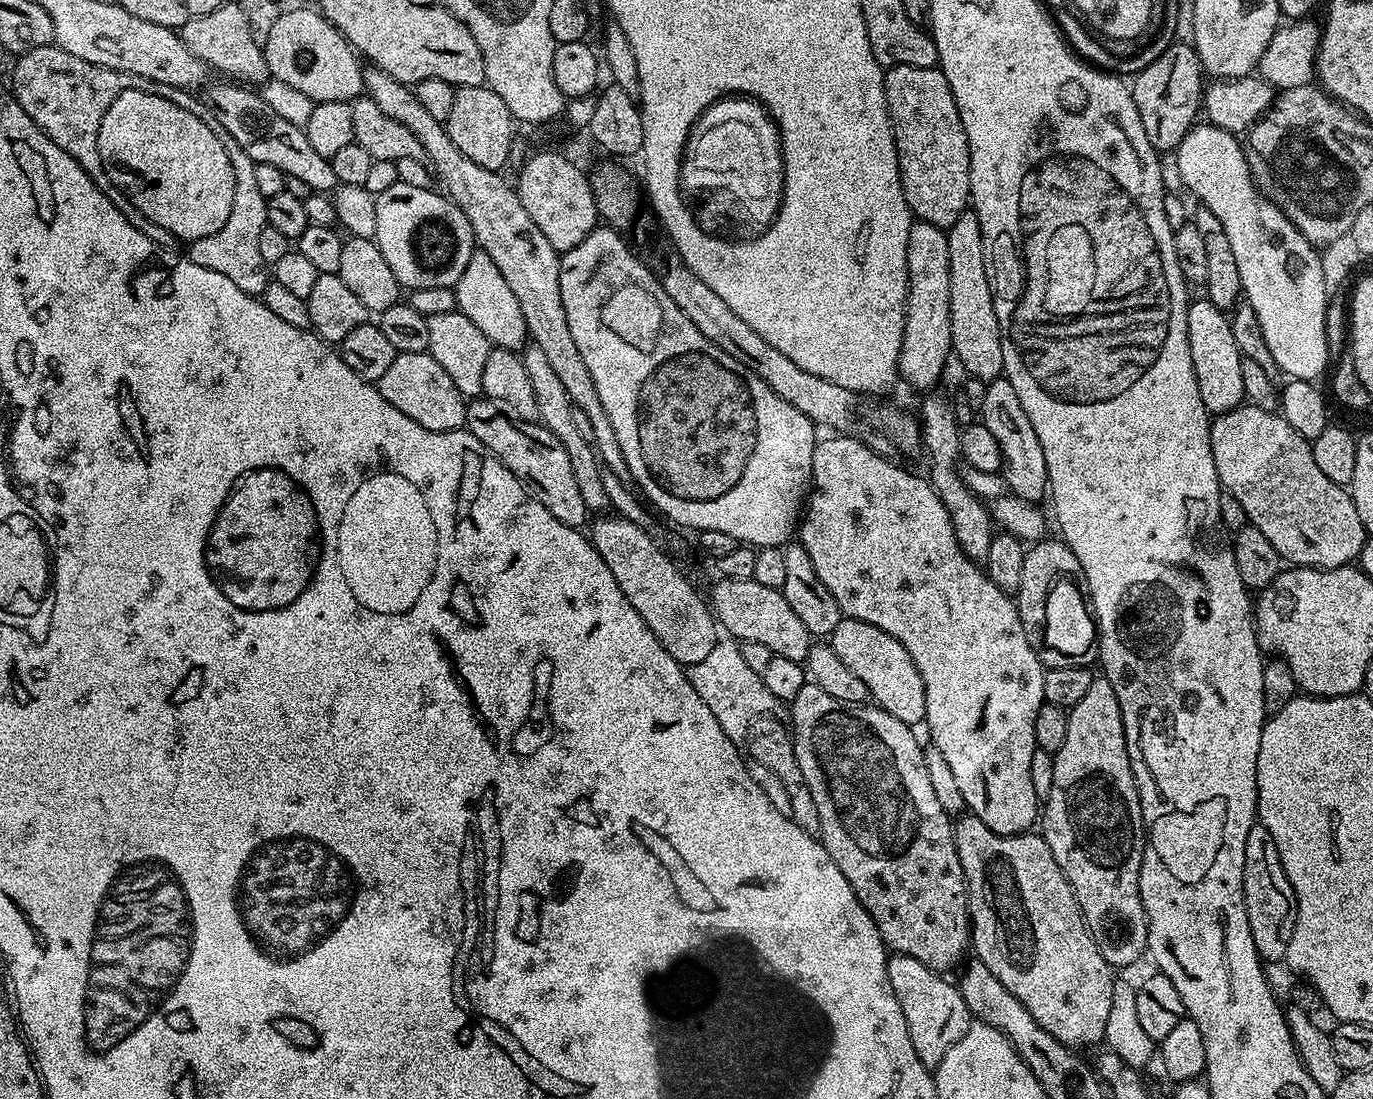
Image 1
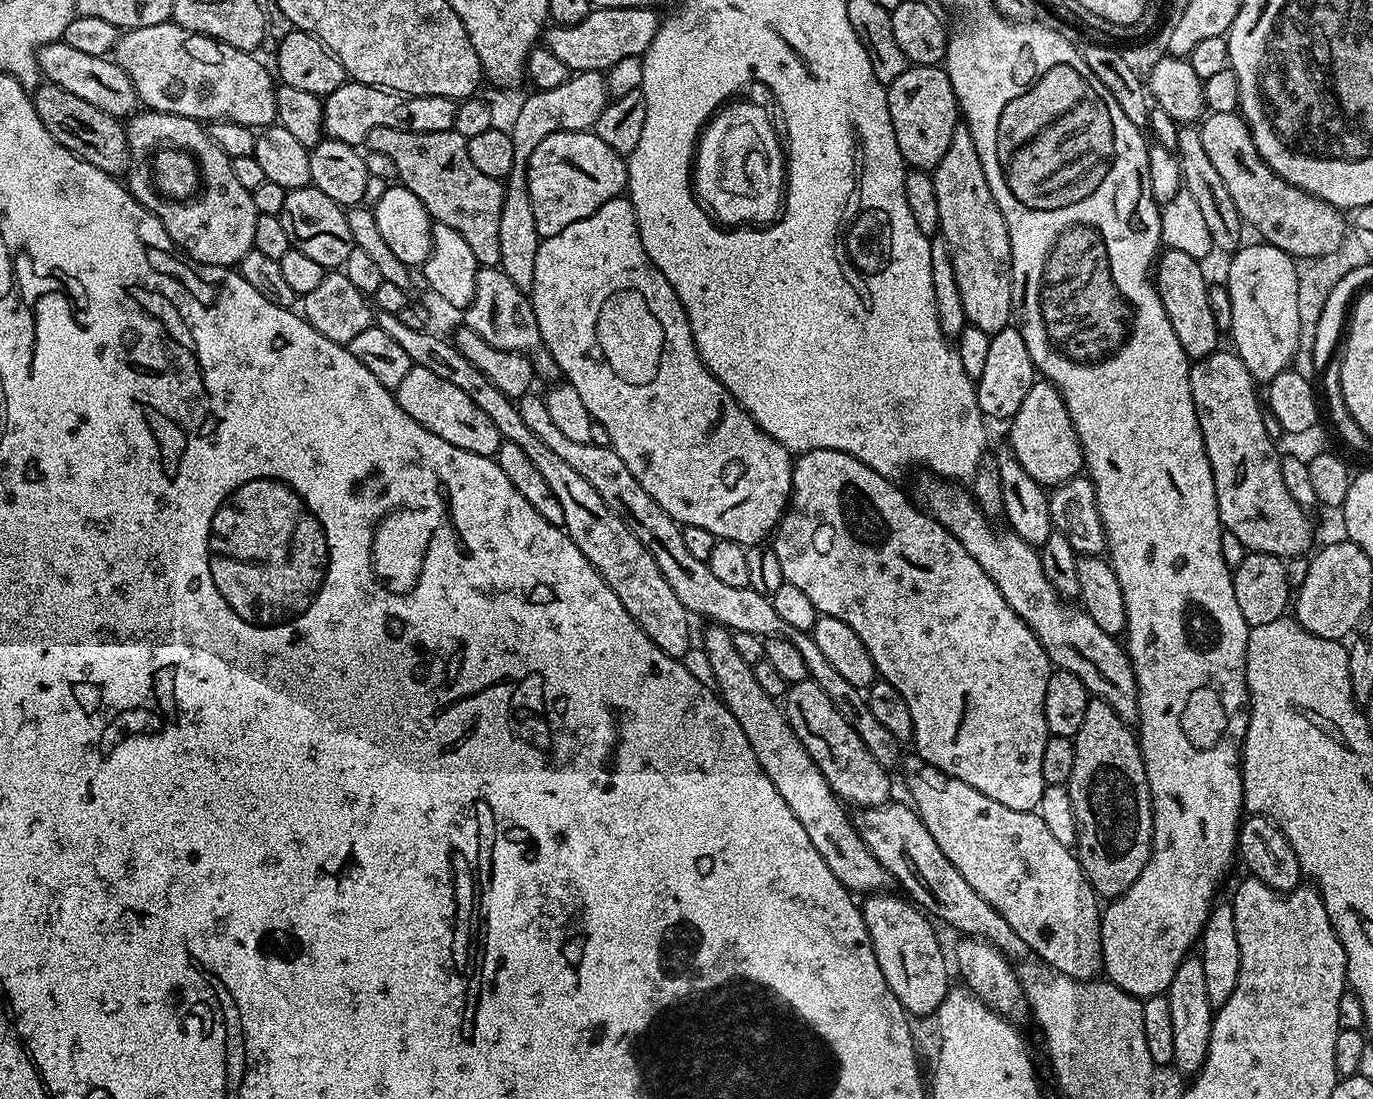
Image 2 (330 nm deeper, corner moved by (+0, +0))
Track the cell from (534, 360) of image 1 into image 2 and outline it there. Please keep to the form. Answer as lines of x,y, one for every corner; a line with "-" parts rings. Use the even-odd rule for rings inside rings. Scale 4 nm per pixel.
498,266
481,267
476,273
474,298
470,306
463,309
462,316
468,323
469,330
474,335
481,336
487,347
530,354
532,366
541,381
544,379
548,380
547,382
556,382
561,379
560,367
540,343
538,318
532,309
531,299
525,292
518,290
518,286
514,286
514,282
510,282
510,278
506,278
506,274

